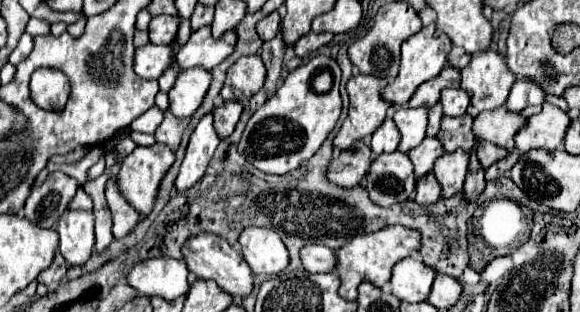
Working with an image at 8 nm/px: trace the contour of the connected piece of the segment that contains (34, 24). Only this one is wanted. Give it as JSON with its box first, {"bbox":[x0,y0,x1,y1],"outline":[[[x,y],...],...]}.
{"bbox":[25,18,51,36],"outline":[[[31,18],[27,28],[25,28],[27,34],[31,36],[37,36],[37,34],[51,34],[51,24],[45,22],[45,20],[37,20],[37,18]]]}

